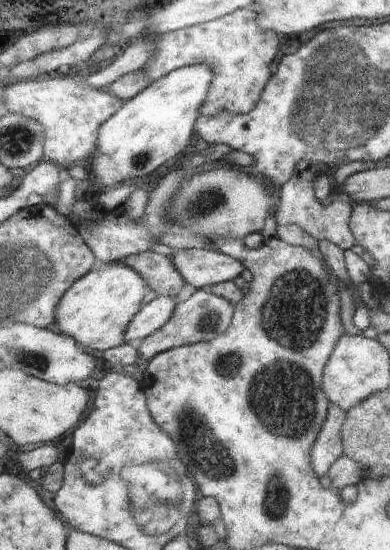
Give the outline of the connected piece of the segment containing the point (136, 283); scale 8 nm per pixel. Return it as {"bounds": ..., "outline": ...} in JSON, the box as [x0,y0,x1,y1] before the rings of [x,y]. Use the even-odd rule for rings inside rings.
{"bounds":[56,263,145,353],"outline":[[[121,263],[105,264],[105,267],[99,271],[87,272],[81,281],[77,280],[77,285],[73,285],[73,289],[69,289],[69,297],[64,297],[59,307],[56,329],[75,338],[80,345],[85,345],[86,349],[94,353],[119,347],[126,342],[129,324],[140,311],[139,307],[141,307],[143,297],[145,297],[145,281],[137,271]]]}

